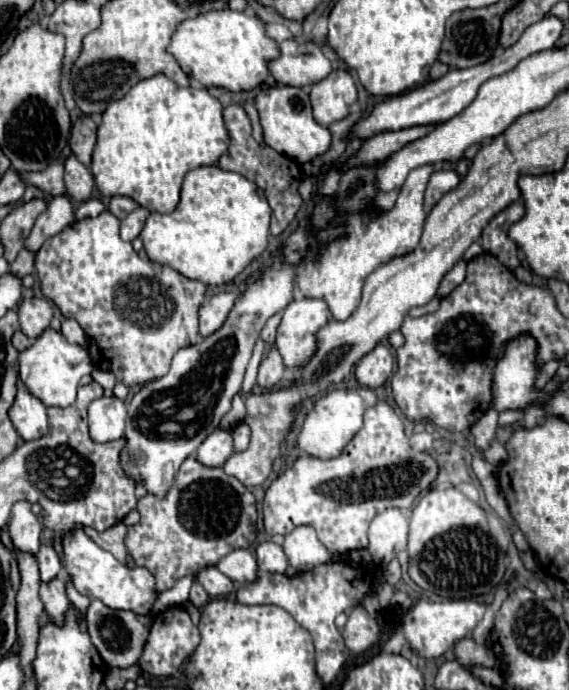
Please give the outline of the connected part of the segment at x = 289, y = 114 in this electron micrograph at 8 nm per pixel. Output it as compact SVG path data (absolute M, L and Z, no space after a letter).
M276 85L276 87L264 89L256 95L256 109L260 113L260 123L264 129L264 141L274 151L284 153L284 155L296 159L298 163L308 163L314 157L324 155L330 149L332 135L330 135L328 127L314 121L310 97L304 89L288 87L288 85L282 85L282 87Z

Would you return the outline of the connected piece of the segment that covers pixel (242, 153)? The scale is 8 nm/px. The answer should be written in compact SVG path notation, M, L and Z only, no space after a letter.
M238 103L228 105L224 109L224 123L228 127L228 133L230 133L232 141L230 141L228 153L220 157L218 167L224 169L224 171L236 171L236 173L244 175L248 181L254 181L264 191L264 195L266 195L266 199L272 207L270 233L276 237L294 221L294 217L296 217L296 213L302 205L302 197L298 193L298 185L302 181L302 169L294 161L290 161L288 157L280 157L272 149L268 149L268 147L264 149L254 141L252 125L250 125L250 119L248 119L242 105L238 105Z

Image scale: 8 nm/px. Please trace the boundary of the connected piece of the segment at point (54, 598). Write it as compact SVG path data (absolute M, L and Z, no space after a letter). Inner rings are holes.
M56 577L50 583L42 583L40 587L40 599L44 603L46 615L50 623L54 625L64 625L66 613L68 613L68 595L66 595L66 583L62 577Z

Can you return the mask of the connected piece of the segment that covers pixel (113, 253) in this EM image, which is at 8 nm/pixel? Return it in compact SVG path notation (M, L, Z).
M108 209L98 217L76 221L42 245L34 265L44 297L52 299L64 317L76 319L84 329L92 363L100 369L112 369L120 383L134 387L166 375L174 353L198 343L198 309L206 285L186 279L166 265L142 259L132 249L132 243L120 239L118 227L120 221Z

